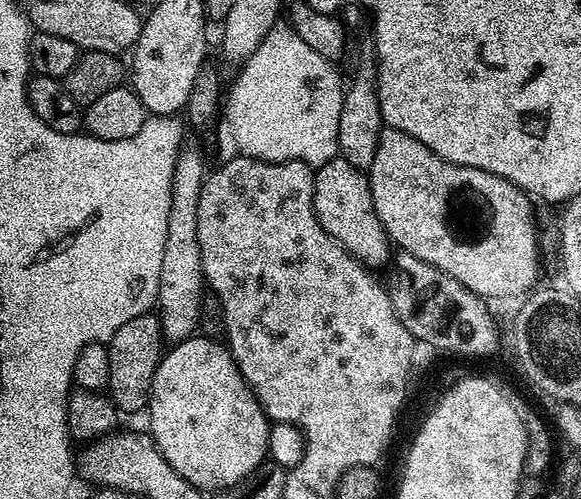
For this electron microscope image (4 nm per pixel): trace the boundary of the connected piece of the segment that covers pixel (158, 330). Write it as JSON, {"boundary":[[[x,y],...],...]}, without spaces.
{"boundary":[[[147,313],[124,321],[120,329],[108,341],[110,353],[109,398],[119,412],[147,410],[150,402],[150,390],[154,384],[154,374],[164,354],[162,321],[157,314]]]}

